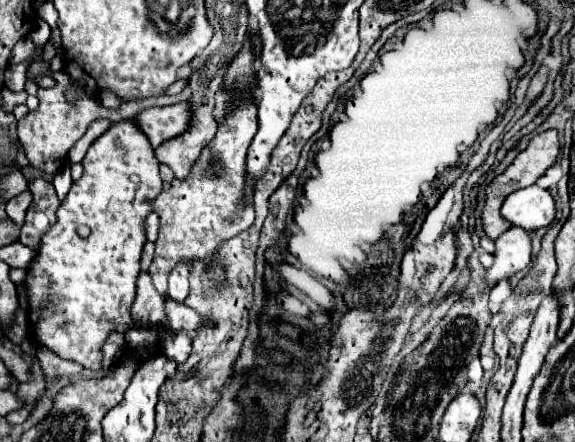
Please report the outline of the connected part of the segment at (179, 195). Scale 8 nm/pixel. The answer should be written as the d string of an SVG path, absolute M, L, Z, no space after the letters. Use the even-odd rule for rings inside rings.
M251 45L237 53L229 65L225 85L239 89L241 99L235 103L233 111L227 115L225 123L219 125L215 139L203 149L201 159L193 165L191 175L185 181L173 179L171 189L163 191L153 203L155 213L161 219L159 239L155 243L155 259L149 267L153 285L159 293L167 291L167 277L177 263L195 263L205 261L209 253L215 251L223 241L247 231L253 225L255 211L249 205L241 205L243 185L245 185L245 155L247 147L257 133L257 107L251 97L251 87L255 81L255 53ZM231 217L231 221L229 221Z

